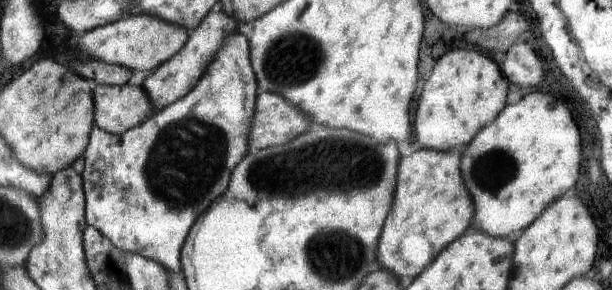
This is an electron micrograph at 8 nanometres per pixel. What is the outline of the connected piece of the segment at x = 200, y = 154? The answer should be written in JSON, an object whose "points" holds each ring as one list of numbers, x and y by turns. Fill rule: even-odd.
{"points":[[246,31,230,34,226,38,226,44,222,46,220,52,216,52,214,60,210,62,210,66,206,68,206,72,204,72,200,82,196,84,192,92,186,94,176,103,172,103,171,106,157,110,144,124,138,124,136,128,132,128,132,130,122,135,106,133,100,128,94,128,92,139,90,140,90,149,84,156,84,173,81,175,84,178,86,196,86,221,89,227,100,230,124,253,140,254,140,256,160,264,168,272,181,272,182,248,192,226,209,212,210,204,213,204,214,200,217,200,226,192,234,168,242,162,242,158,246,156,249,150,248,134,250,134,250,126,252,126,252,120,254,120,254,108,256,108,256,100,260,91,258,89,258,80,256,80,254,70,252,69,248,39]]}

